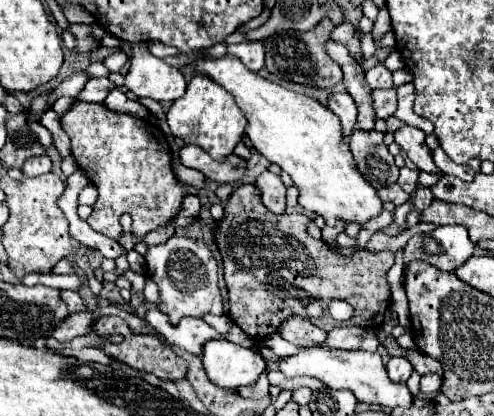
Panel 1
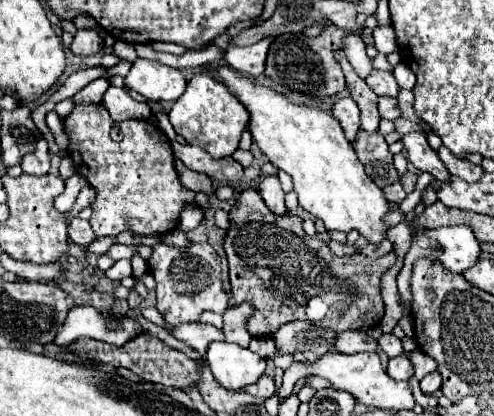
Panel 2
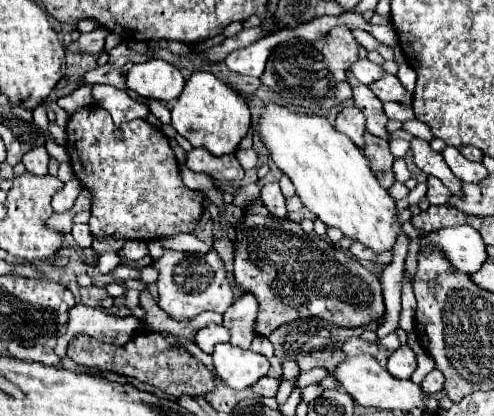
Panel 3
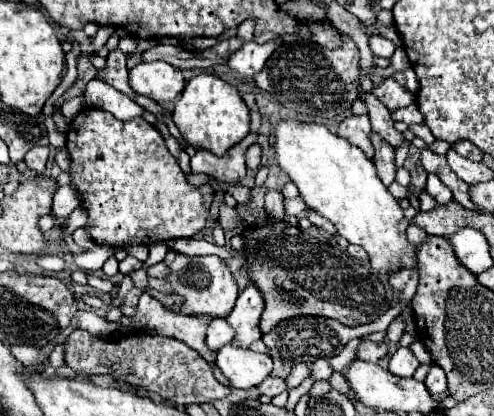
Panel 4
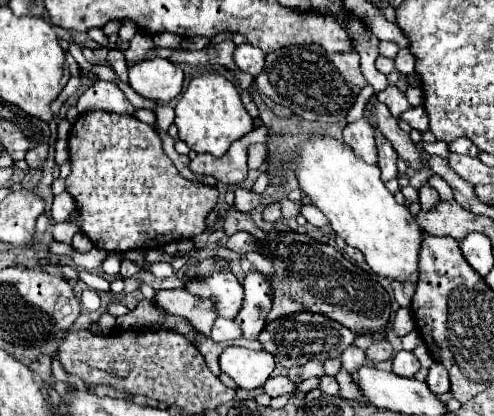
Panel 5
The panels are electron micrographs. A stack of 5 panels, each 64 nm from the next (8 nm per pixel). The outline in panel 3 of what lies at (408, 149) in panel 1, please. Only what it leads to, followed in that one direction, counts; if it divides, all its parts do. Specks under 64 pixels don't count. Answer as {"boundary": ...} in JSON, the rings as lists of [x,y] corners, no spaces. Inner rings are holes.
{"boundary":[[[414,138],[412,142],[410,142],[410,146],[412,146],[412,152],[414,152],[414,162],[416,162],[416,166],[422,170],[422,172],[426,172],[426,174],[432,174],[432,176],[436,176],[436,178],[440,178],[442,180],[442,184],[454,194],[454,196],[462,196],[462,182],[452,174],[452,170],[448,168],[448,164],[444,162],[444,158],[442,158],[442,154],[438,154],[438,152],[434,152],[432,148],[430,148],[430,144],[426,142],[426,140],[420,140],[420,138]]]}

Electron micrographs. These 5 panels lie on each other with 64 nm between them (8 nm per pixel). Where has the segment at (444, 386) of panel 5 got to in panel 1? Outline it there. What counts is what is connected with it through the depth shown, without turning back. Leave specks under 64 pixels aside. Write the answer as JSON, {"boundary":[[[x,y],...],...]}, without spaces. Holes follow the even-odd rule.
{"boundary":[[[426,374],[420,380],[420,392],[428,396],[434,396],[440,390],[440,386],[442,386],[442,378],[438,374]]]}

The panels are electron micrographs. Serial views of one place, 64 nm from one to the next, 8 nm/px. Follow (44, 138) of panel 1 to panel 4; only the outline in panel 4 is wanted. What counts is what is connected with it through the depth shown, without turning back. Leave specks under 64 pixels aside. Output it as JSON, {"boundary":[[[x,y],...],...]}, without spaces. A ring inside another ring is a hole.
{"boundary":[[[34,146],[30,152],[26,152],[24,160],[30,170],[42,174],[46,168],[46,160],[48,160],[48,146]]]}

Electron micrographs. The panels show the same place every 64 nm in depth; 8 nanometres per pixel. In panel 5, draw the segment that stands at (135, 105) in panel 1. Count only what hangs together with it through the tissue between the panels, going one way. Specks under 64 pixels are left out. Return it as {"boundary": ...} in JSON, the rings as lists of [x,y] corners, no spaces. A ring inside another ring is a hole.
{"boundary":[[[104,80],[94,82],[78,98],[76,108],[80,114],[84,114],[88,110],[108,110],[108,112],[118,112],[118,114],[134,114],[134,106],[128,102],[124,92],[116,84],[104,82]]]}

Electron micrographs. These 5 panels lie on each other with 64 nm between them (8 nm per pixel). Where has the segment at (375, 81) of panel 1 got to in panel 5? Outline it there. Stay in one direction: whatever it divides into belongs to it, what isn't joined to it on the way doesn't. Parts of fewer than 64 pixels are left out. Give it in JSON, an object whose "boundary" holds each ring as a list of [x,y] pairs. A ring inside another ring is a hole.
{"boundary":[[[388,86],[384,92],[380,92],[378,94],[378,102],[386,104],[394,118],[400,118],[400,114],[410,108],[408,100],[406,100],[406,94],[400,92],[396,86]]]}

